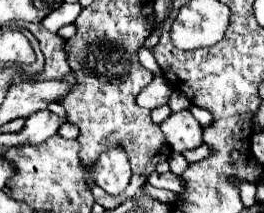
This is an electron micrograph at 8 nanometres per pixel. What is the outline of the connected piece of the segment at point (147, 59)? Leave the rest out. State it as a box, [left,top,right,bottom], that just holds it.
[139,47,161,75]

